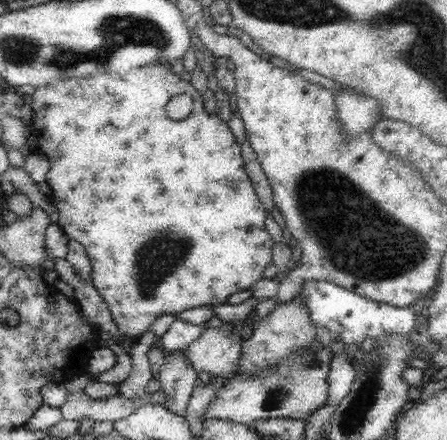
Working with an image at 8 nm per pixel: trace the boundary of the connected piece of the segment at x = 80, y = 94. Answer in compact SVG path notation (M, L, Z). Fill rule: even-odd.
M149 64L145 68L135 69L127 73L101 72L93 78L81 80L65 80L65 82L51 82L49 86L41 86L32 90L33 116L30 126L37 138L37 150L51 162L47 176L47 185L51 188L49 196L51 202L59 210L58 225L69 235L70 239L83 246L91 259L93 267L92 282L105 300L111 318L117 330L131 341L143 336L151 330L151 324L161 315L177 315L193 308L223 305L232 294L245 292L263 279L265 267L272 263L274 241L268 234L265 225L265 209L251 186L249 177L243 171L243 160L240 148L234 141L231 129L223 124L217 115L207 114L203 108L202 96L190 85L188 78L179 78L170 71L171 66L163 64ZM187 94L192 98L191 116L181 122L169 120L165 114L165 106L173 96Z

